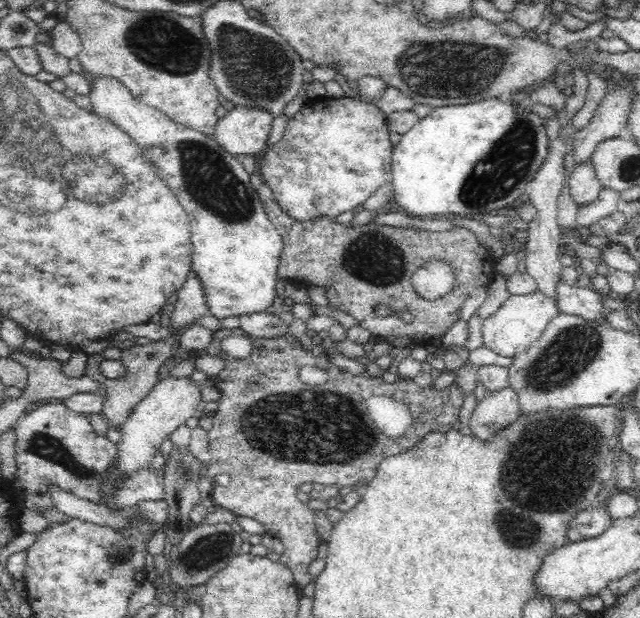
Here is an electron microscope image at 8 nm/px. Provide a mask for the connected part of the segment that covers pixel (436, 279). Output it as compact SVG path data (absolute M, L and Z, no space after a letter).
M440 260L427 261L411 278L414 290L425 300L439 299L455 286L453 271Z

